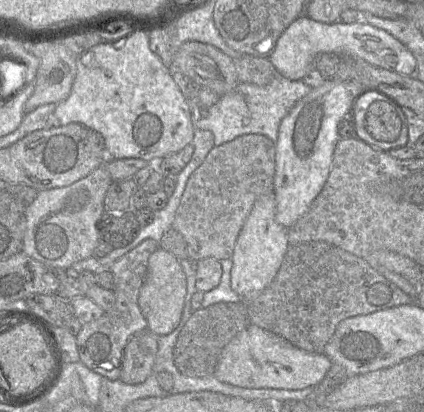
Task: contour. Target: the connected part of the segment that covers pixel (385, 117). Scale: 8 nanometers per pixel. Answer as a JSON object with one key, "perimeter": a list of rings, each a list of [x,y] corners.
{"perimeter":[[[377,92],[367,95],[369,107],[365,115],[365,128],[377,141],[393,142],[394,148],[408,143],[408,124],[400,105]]]}

